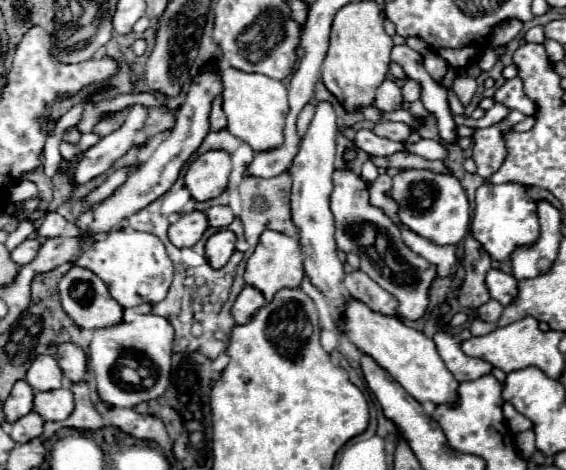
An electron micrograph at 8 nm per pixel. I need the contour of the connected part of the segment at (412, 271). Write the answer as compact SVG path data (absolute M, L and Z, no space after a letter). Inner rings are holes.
M349 169L333 173L331 211L335 215L335 241L345 253L355 253L361 259L361 271L377 281L399 301L397 313L405 319L419 319L427 309L427 291L435 279L435 267L415 255L401 239L397 225L377 207L369 205L369 189Z

